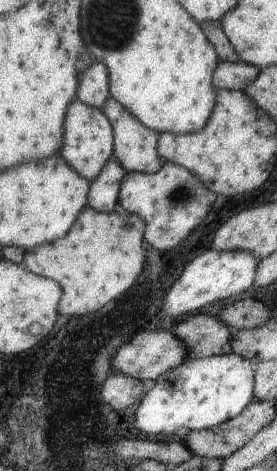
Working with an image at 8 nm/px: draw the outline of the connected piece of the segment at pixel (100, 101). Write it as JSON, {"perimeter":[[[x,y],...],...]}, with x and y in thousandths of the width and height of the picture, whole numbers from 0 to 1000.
{"perimeter":[[[343,127],[296,153],[274,208],[314,223],[365,231],[390,206],[397,200],[386,144]]]}

